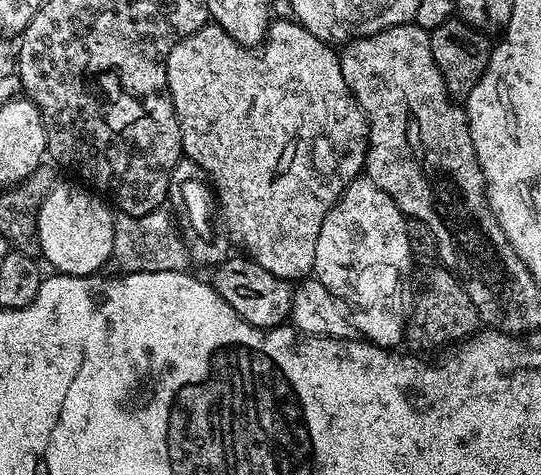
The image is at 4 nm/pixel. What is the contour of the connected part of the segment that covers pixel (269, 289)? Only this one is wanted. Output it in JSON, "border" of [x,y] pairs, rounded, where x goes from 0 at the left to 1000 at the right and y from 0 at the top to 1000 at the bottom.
{"border":[[[436,535],[410,545],[409,554],[392,566],[390,596],[394,608],[442,661],[445,669],[473,691],[518,691],[534,674],[534,655],[542,634],[543,600],[536,592],[501,577],[501,568],[486,568],[471,549],[451,535]]]}

